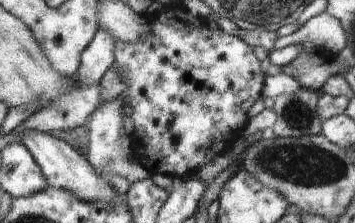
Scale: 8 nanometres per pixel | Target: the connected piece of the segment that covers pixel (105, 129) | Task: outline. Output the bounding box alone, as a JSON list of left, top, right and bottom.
[85,97,150,183]

